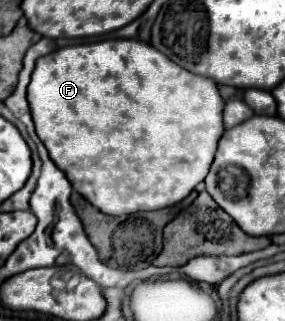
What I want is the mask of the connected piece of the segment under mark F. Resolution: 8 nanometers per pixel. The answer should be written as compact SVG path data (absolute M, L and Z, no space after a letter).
M128 39L96 41L90 45L64 47L50 55L40 57L36 61L32 81L28 85L28 103L30 103L32 119L36 125L36 133L38 133L40 141L46 145L50 159L56 163L56 167L60 167L60 171L64 171L64 175L68 177L68 181L72 183L72 187L76 191L100 191L100 193L80 193L80 195L106 215L128 215L128 213L138 213L138 211L156 211L156 209L164 209L164 207L172 207L172 205L180 203L208 175L212 159L216 155L218 141L224 133L224 123L222 123L224 99L218 93L218 85L212 79L204 79L204 77L192 75L190 71L184 71L180 65L172 63L166 55L160 55L160 51L156 51L150 43L144 43L144 41L128 41Z

